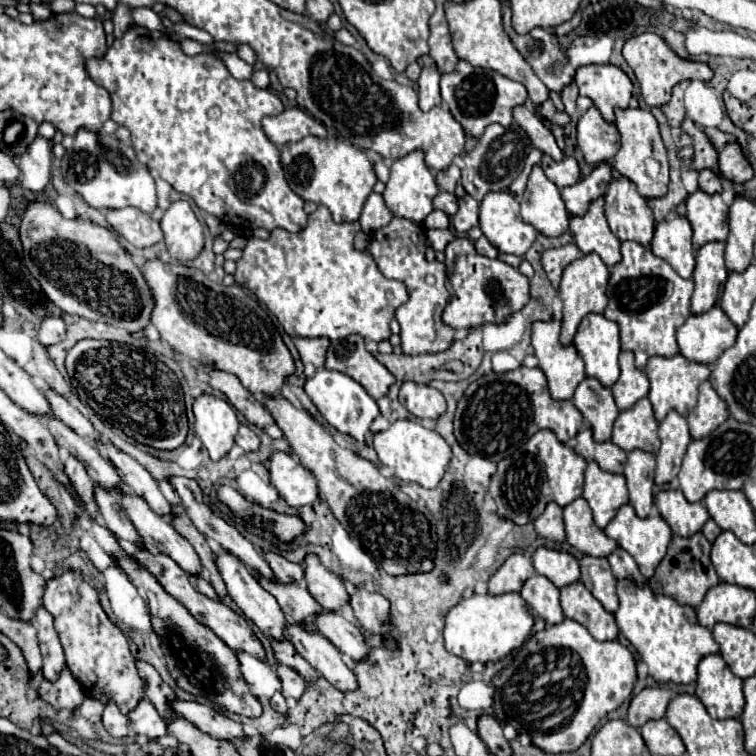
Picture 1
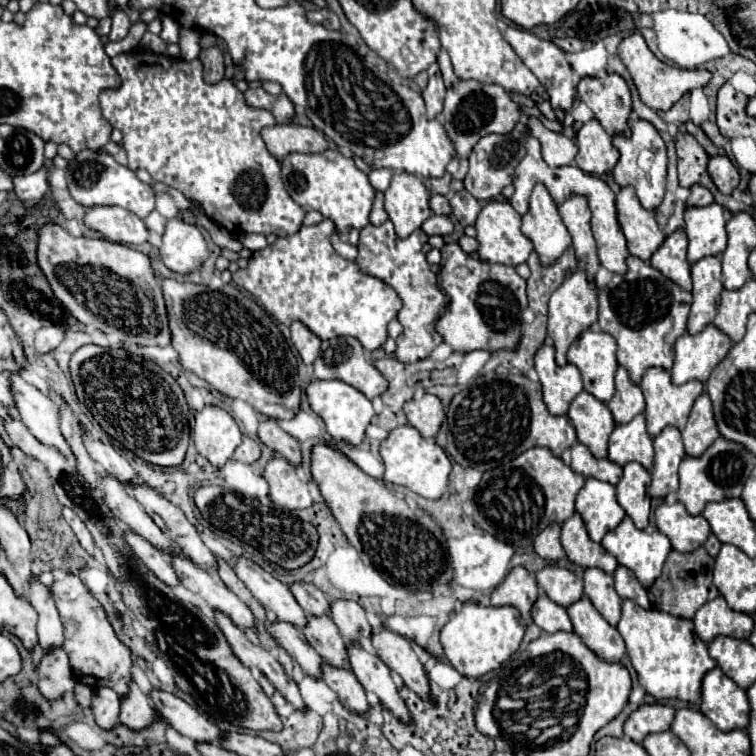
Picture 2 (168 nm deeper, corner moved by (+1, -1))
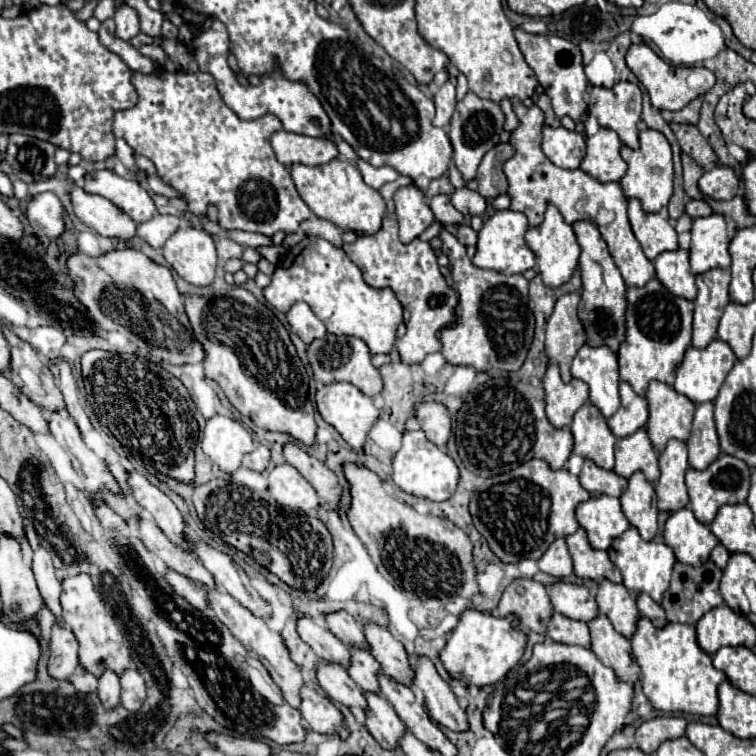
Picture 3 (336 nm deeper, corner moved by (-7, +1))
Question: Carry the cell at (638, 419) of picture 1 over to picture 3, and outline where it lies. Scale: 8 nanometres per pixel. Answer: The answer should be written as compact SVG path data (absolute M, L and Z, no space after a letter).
M638 429L630 437L618 439L614 453L616 453L616 467L614 467L616 475L630 479L632 473L642 471L650 483L654 483L658 479L658 475L660 475L658 453L652 447L644 429Z

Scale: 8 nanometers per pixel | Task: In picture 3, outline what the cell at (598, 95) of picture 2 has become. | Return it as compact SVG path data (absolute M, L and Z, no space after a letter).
M622 81L612 89L592 87L588 113L596 117L600 127L616 131L622 145L638 149L638 121L642 113L642 91L638 85Z

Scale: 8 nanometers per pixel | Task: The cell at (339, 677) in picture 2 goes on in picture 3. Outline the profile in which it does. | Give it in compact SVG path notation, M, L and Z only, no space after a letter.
M364 693L370 713L366 715L366 729L384 749L400 747L400 739L406 733L406 725L386 699L374 693Z

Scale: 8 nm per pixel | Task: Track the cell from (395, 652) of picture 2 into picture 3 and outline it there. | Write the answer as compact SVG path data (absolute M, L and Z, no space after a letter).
M420 657L416 661L414 687L424 693L428 713L438 725L456 733L468 731L466 711L460 707L450 685L436 673L434 663L428 657Z

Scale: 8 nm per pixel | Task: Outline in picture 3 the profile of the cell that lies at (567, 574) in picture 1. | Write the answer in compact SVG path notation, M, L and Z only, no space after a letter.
M560 581L552 587L548 587L546 591L550 595L554 611L568 619L588 623L598 615L596 599L590 595L590 591L584 585Z

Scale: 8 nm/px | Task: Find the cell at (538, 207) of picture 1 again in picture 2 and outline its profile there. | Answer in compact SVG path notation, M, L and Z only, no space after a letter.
M538 183L532 191L530 209L522 217L522 233L534 243L534 249L544 265L554 263L572 243L558 213L558 205L542 183Z

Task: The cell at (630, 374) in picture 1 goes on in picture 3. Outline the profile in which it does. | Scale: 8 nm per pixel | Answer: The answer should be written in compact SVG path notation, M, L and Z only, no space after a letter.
M620 383L620 409L608 419L610 431L624 439L638 429L642 429L648 421L648 403L644 397L636 395L628 383Z

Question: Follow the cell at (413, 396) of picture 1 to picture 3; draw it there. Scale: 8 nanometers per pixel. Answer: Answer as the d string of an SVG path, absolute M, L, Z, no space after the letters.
M422 403L416 409L416 419L422 427L422 431L426 433L426 437L436 445L436 447L444 447L450 439L450 431L452 431L452 423L450 423L450 415L448 409L442 403Z

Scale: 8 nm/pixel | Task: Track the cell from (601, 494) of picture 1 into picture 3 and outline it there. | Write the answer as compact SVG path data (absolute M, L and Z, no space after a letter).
M592 497L576 507L576 519L586 531L588 541L594 549L606 551L618 535L622 535L630 523L622 513L620 501L616 497Z

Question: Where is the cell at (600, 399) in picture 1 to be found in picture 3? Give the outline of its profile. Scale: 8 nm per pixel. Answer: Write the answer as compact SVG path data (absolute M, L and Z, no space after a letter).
M586 403L576 411L570 431L574 435L574 455L590 459L598 467L608 471L614 467L616 437L612 435L606 419L594 405Z

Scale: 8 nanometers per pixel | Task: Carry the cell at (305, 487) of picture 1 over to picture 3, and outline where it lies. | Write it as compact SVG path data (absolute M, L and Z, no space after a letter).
M288 463L270 471L270 493L278 505L310 511L320 505L320 499L310 483Z

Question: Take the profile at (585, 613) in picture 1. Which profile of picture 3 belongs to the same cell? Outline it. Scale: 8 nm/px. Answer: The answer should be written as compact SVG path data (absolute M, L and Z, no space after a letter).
M598 615L588 623L590 637L592 637L592 651L598 655L598 659L614 669L618 679L626 683L638 683L640 681L640 667L636 665L632 657L632 645L630 641L614 631L610 619L606 615Z

